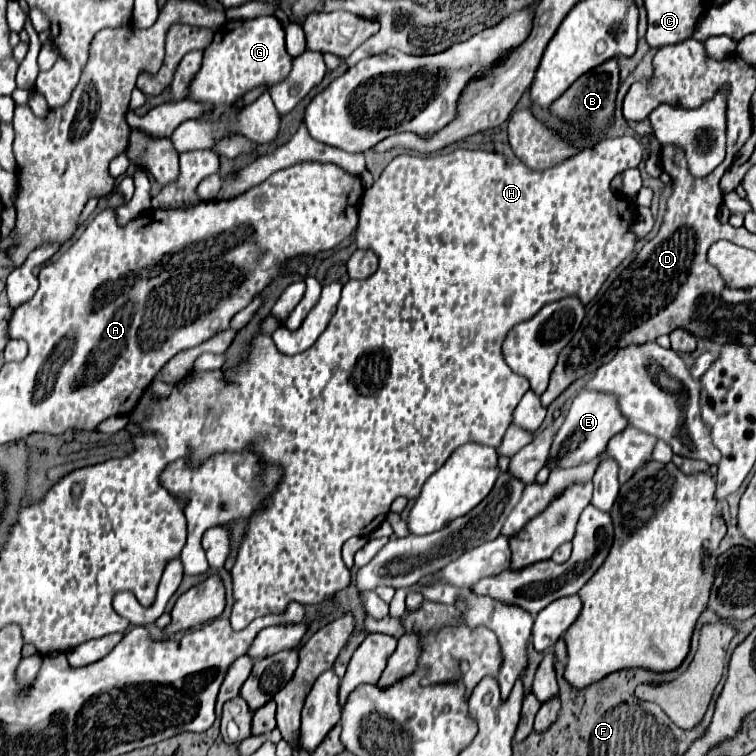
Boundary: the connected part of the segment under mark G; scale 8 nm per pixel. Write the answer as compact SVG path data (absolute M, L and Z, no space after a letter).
M261 16L241 22L227 22L207 46L201 70L193 76L189 86L189 100L207 102L213 106L211 112L203 114L203 120L235 118L243 108L235 106L247 92L257 86L271 90L275 84L285 80L291 72L293 58L285 48L285 30L275 16Z

